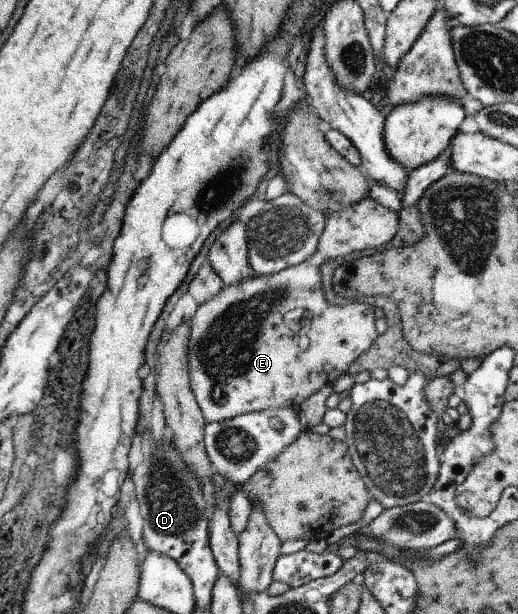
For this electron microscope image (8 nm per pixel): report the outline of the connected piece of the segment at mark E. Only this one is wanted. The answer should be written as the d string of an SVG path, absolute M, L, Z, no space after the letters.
M367 196L365 200L339 212L325 213L325 228L316 252L305 262L270 275L256 275L235 286L224 286L211 300L199 304L189 334L189 372L192 390L207 423L214 423L269 408L297 409L321 388L348 373L379 334L374 307L337 295L332 289L334 271L363 252L389 242L399 225L399 213Z

